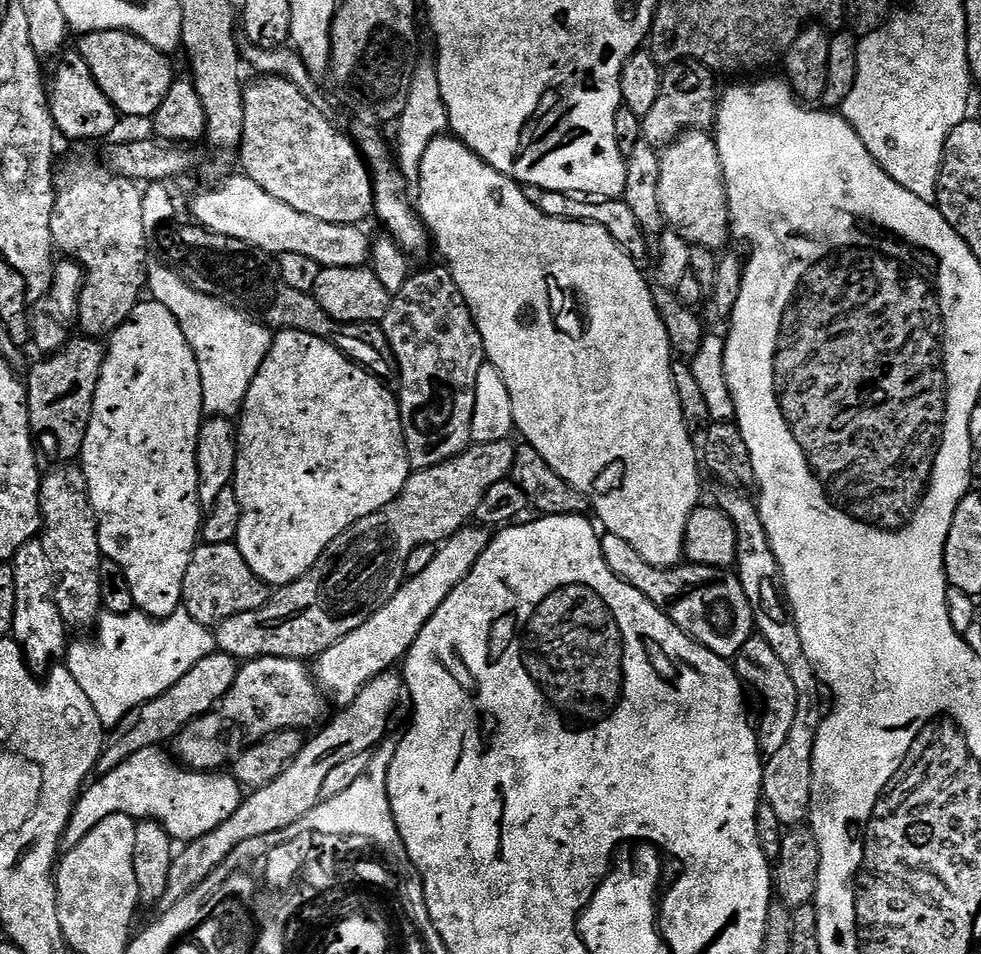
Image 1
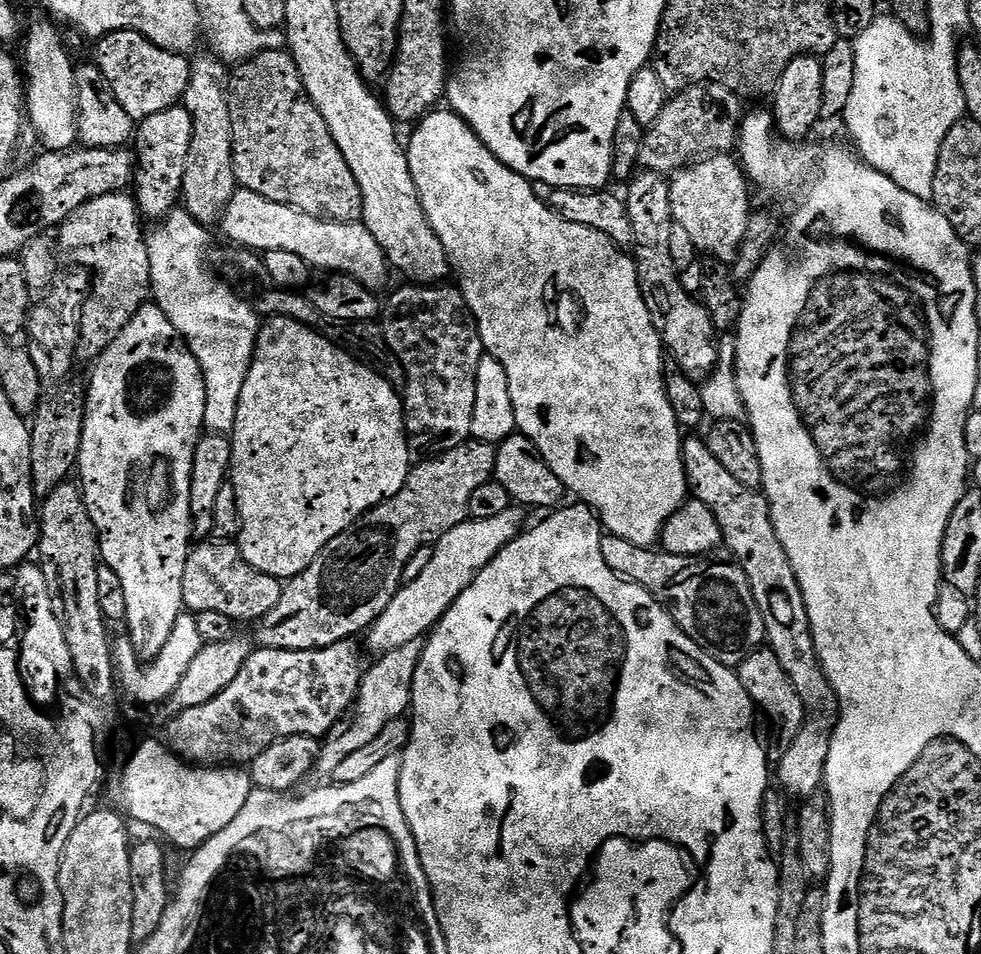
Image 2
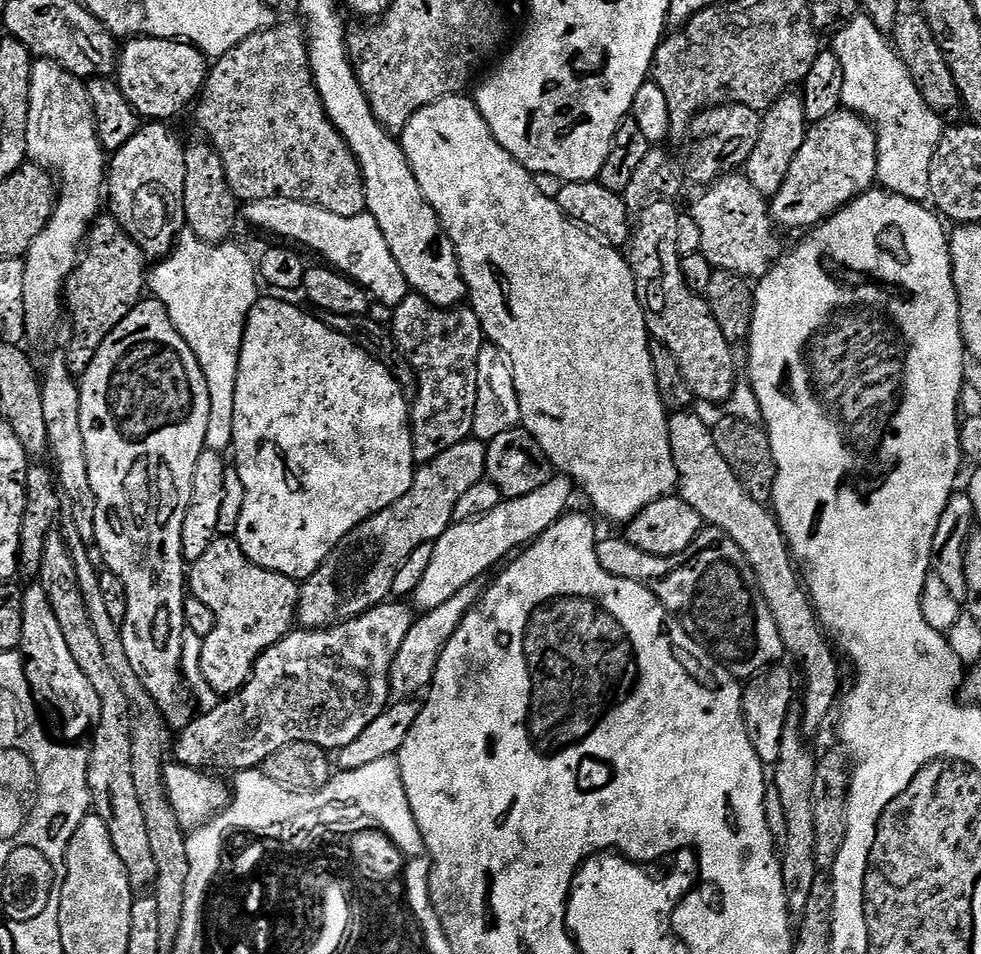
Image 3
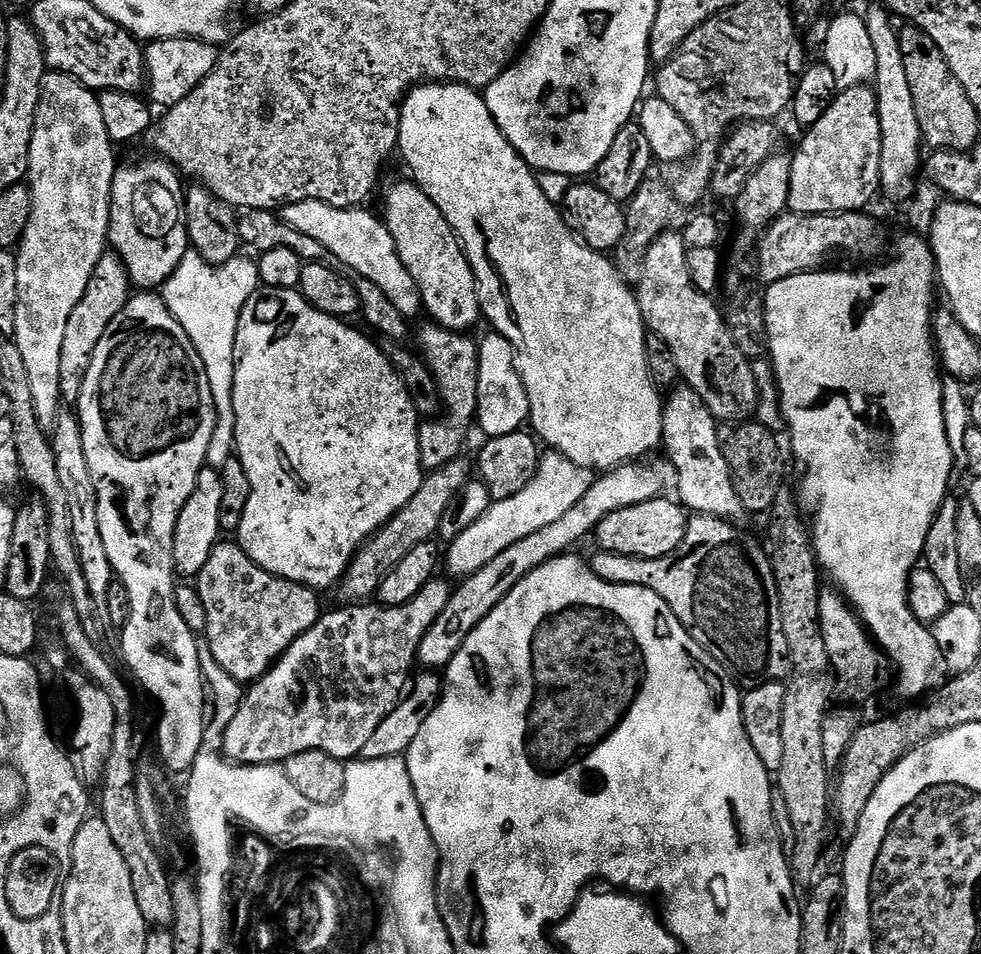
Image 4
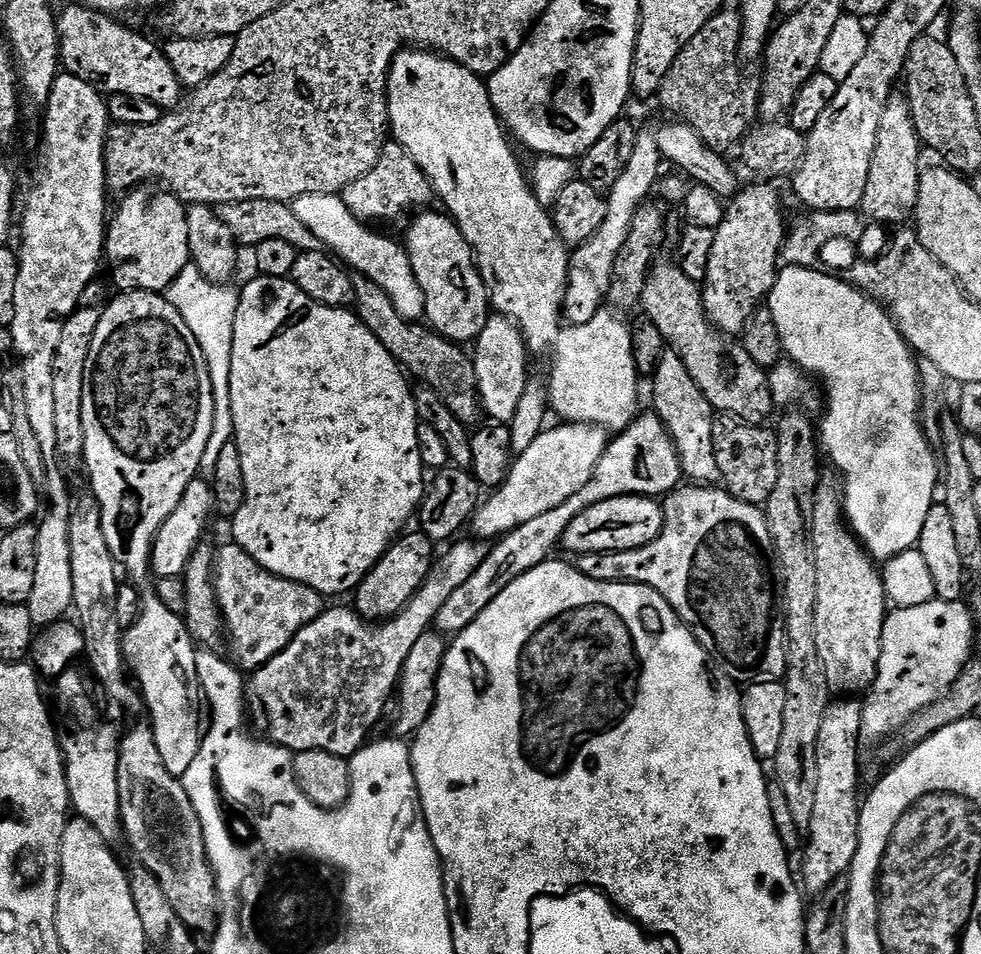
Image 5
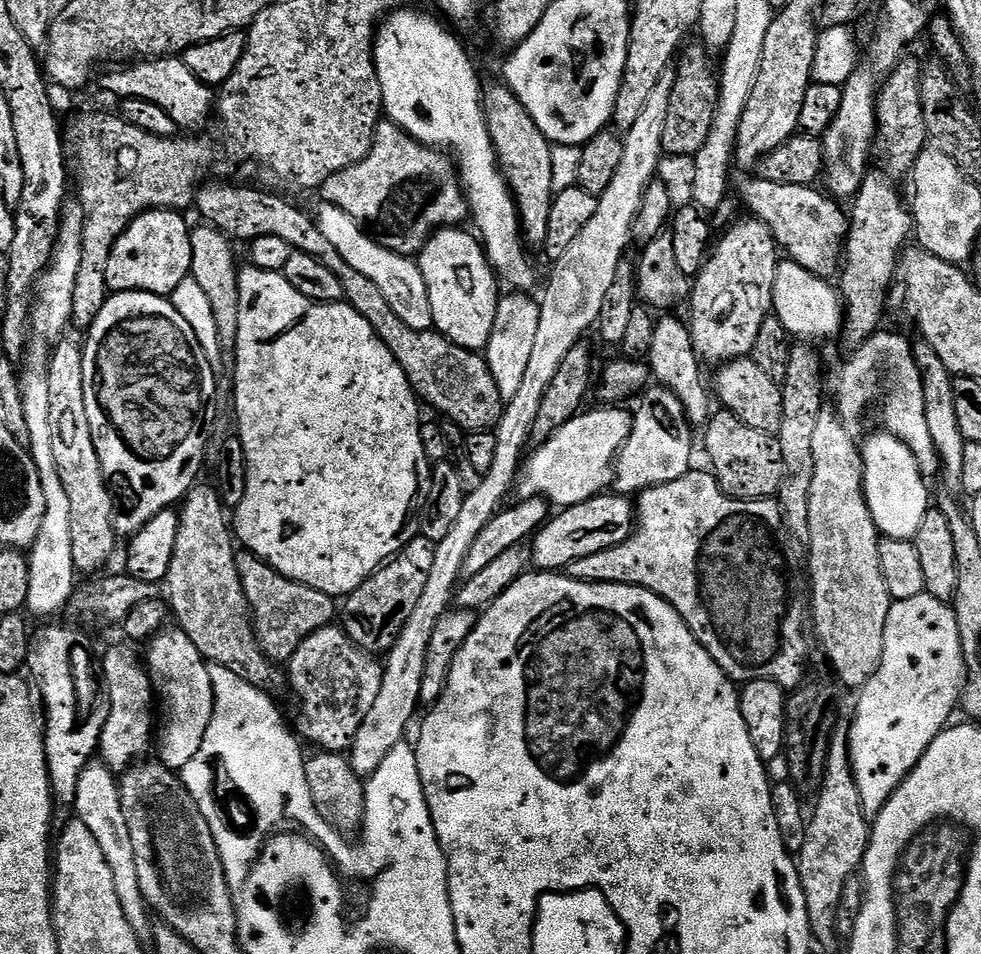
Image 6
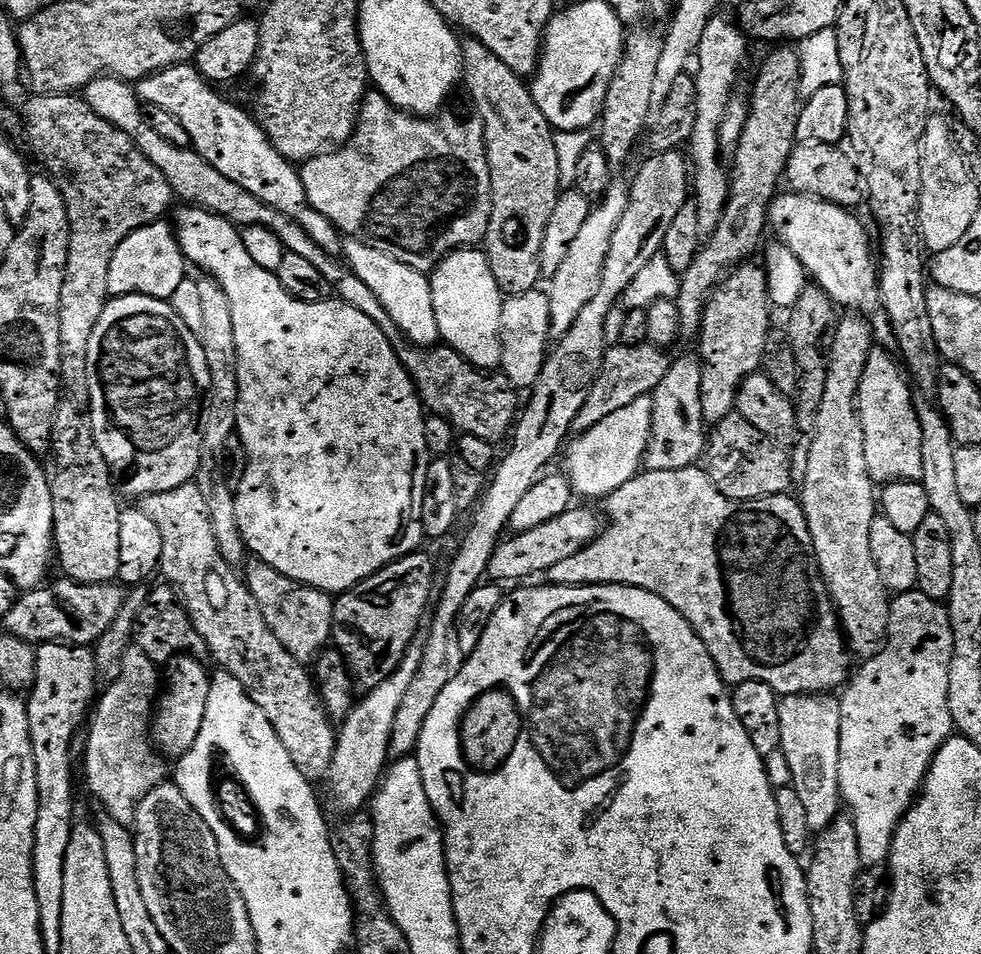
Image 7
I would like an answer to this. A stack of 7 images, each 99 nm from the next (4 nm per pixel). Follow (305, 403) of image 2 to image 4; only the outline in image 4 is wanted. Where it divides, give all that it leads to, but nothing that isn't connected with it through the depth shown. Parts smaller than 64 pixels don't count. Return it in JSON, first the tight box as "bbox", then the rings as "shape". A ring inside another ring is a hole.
{"bbox":[234,286,426,590],"shape":[[[263,286],[256,289],[254,294],[250,294],[250,298],[246,302],[246,306],[242,306],[242,314],[238,322],[238,334],[236,335],[236,365],[234,366],[234,430],[236,431],[234,454],[242,462],[242,470],[246,470],[246,478],[250,482],[250,494],[246,502],[246,510],[242,514],[242,522],[238,529],[238,543],[244,553],[246,553],[252,561],[258,566],[262,566],[270,574],[286,578],[290,582],[298,582],[305,584],[307,588],[315,588],[323,590],[328,588],[332,583],[339,581],[343,577],[345,570],[348,569],[348,563],[352,561],[353,555],[357,548],[368,539],[372,533],[377,532],[387,520],[392,517],[398,510],[402,510],[414,498],[414,494],[418,490],[418,486],[424,481],[426,472],[420,467],[420,455],[418,454],[418,430],[422,423],[421,417],[418,415],[414,402],[410,398],[410,394],[406,390],[404,380],[400,373],[396,371],[395,364],[391,364],[388,355],[384,353],[383,347],[378,343],[375,344],[371,340],[371,335],[363,336],[356,328],[351,328],[351,323],[345,322],[339,316],[331,316],[322,310],[318,310],[314,306],[310,306],[310,302],[306,302],[306,298],[295,288],[265,288]]]}

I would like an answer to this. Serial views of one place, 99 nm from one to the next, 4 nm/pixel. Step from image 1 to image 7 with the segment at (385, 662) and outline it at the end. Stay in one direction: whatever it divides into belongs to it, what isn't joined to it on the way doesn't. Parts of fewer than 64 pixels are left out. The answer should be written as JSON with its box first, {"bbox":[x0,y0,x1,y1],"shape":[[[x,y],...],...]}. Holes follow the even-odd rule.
{"bbox":[563,396,653,498],"shape":[[[643,396],[638,398],[638,402],[630,402],[630,406],[625,406],[623,410],[610,414],[610,418],[602,418],[602,422],[598,422],[598,426],[579,433],[575,437],[576,441],[573,439],[567,445],[566,454],[568,452],[568,457],[564,460],[565,469],[563,468],[568,483],[572,485],[573,493],[577,497],[597,496],[597,498],[603,498],[609,496],[614,490],[618,490],[618,486],[626,486],[626,482],[630,482],[630,478],[637,476],[641,471],[644,455],[648,452],[648,439],[652,433],[653,418],[652,398],[651,396]]]}

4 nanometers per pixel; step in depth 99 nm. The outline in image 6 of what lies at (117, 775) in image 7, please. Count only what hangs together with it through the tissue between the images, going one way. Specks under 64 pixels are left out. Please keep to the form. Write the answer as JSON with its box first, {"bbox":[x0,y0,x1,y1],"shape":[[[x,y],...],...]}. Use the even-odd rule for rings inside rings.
{"bbox":[98,642,154,774],"shape":[[[128,642],[116,644],[104,656],[102,676],[108,708],[104,718],[104,729],[100,735],[98,756],[116,774],[123,774],[133,764],[143,761],[154,744],[154,689],[148,676],[145,661]],[[132,647],[132,648],[131,648]],[[108,687],[108,692],[107,688]]]}

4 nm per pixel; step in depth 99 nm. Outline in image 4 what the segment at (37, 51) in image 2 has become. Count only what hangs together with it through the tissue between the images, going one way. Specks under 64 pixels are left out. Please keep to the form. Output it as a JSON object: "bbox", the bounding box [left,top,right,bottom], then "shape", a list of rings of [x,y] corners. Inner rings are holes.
{"bbox":[14,71,118,430],"shape":[[[49,71],[45,75],[43,86],[40,87],[34,134],[30,138],[30,162],[26,183],[32,193],[32,208],[20,243],[14,252],[18,266],[18,314],[14,318],[14,339],[18,351],[22,354],[22,362],[26,362],[30,394],[34,397],[34,414],[38,414],[38,422],[45,430],[54,428],[62,410],[58,377],[66,322],[70,322],[74,306],[82,302],[82,294],[86,294],[86,286],[90,286],[94,266],[98,266],[109,247],[110,194],[118,167],[115,151],[117,152],[117,149],[106,134],[106,122],[102,119],[99,95],[65,72]]]}

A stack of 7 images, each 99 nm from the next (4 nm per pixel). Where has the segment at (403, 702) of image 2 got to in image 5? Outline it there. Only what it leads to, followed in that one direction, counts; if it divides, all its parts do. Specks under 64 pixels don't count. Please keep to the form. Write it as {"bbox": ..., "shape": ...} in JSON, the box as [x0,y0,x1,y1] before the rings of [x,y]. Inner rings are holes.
{"bbox":[435,410,681,634],"shape":[[[648,410],[645,416],[644,413],[637,415],[629,428],[609,439],[607,450],[602,458],[598,458],[598,466],[592,472],[592,480],[586,482],[586,486],[582,486],[574,498],[566,498],[562,506],[554,506],[554,510],[546,510],[546,514],[530,518],[530,522],[507,532],[491,545],[486,562],[482,562],[482,566],[470,574],[470,579],[463,586],[458,586],[454,594],[450,594],[446,606],[438,610],[435,627],[444,634],[458,634],[470,626],[470,622],[474,622],[474,618],[478,618],[478,614],[482,614],[482,610],[486,610],[486,606],[490,606],[490,602],[494,602],[494,598],[498,598],[498,594],[510,586],[510,582],[544,563],[555,553],[552,551],[563,541],[566,526],[570,526],[570,522],[574,522],[582,510],[619,496],[660,498],[677,487],[681,480],[680,459],[660,417],[652,410]]]}

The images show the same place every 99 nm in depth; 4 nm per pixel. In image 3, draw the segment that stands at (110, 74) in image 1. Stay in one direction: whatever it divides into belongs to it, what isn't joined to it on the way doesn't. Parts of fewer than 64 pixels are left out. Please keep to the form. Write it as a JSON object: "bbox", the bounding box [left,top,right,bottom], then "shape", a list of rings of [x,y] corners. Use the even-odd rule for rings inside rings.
{"bbox":[114,36,210,122],"shape":[[[138,36],[127,41],[128,44],[119,49],[118,67],[114,73],[122,94],[126,94],[126,102],[130,102],[137,116],[148,122],[172,122],[172,119],[193,101],[204,90],[204,82],[210,71],[209,57],[198,51],[193,44],[183,40],[163,40],[153,36]]]}

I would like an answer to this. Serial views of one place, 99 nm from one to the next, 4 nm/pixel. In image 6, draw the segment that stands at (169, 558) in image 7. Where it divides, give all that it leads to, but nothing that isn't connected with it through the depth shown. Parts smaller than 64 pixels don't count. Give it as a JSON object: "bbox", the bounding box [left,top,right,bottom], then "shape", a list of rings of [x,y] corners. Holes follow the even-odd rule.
{"bbox":[166,483,274,689],"shape":[[[211,483],[193,484],[178,515],[178,542],[174,542],[174,558],[170,558],[166,581],[166,603],[174,620],[176,616],[175,623],[184,631],[186,638],[198,646],[200,655],[209,664],[232,668],[238,678],[256,688],[267,689],[274,664],[256,641],[252,613],[248,610],[242,582],[238,578],[238,548],[234,543],[229,513],[219,492]]]}

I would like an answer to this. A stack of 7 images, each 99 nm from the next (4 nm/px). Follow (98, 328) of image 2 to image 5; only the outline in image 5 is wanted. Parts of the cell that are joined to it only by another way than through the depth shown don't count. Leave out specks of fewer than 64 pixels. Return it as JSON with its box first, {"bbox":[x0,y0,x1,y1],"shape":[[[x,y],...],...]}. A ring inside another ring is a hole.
{"bbox":[54,282,106,461],"shape":[[[100,282],[86,286],[80,305],[72,311],[62,326],[62,338],[54,354],[54,411],[56,412],[58,453],[68,460],[79,461],[84,454],[86,434],[82,430],[82,394],[86,386],[86,358],[90,358],[90,346],[94,342],[94,330],[106,307],[106,295]]]}

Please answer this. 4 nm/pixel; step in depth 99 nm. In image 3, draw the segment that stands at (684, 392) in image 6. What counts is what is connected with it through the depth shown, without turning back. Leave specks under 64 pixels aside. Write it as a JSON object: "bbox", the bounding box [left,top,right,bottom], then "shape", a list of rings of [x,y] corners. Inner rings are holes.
{"bbox":[668,410,840,733],"shape":[[[691,410],[674,412],[668,418],[668,433],[670,454],[676,467],[678,495],[687,504],[694,506],[694,510],[698,510],[705,525],[725,532],[739,546],[742,554],[746,554],[746,562],[750,562],[758,578],[762,598],[766,598],[766,606],[770,606],[770,614],[774,614],[784,651],[789,657],[792,655],[797,666],[804,671],[804,688],[808,691],[808,697],[804,700],[803,727],[809,733],[816,732],[832,708],[832,699],[840,692],[840,668],[832,653],[833,645],[826,639],[825,629],[812,607],[807,587],[798,575],[784,531],[773,509],[750,498],[742,482],[734,478],[734,470],[730,470],[726,458],[718,454],[718,446],[714,446],[709,421],[704,421]]]}

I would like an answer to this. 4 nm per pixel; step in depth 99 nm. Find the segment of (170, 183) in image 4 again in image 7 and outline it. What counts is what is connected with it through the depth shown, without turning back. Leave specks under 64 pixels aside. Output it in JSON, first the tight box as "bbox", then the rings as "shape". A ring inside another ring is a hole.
{"bbox":[109,218,186,301],"shape":[[[161,218],[134,230],[114,250],[110,258],[109,297],[149,296],[155,300],[171,301],[174,290],[186,279],[184,252],[176,237],[175,227]]]}

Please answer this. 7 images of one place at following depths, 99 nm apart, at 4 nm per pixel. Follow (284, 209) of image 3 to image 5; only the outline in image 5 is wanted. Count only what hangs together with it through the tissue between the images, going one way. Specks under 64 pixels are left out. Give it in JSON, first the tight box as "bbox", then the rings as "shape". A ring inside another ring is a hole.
{"bbox":[291,194,426,322],"shape":[[[302,194],[297,200],[291,201],[291,205],[294,214],[298,214],[298,218],[314,233],[314,238],[318,238],[321,245],[329,253],[339,257],[349,269],[366,274],[366,278],[378,282],[378,286],[382,286],[382,290],[386,290],[386,294],[394,302],[394,310],[398,310],[398,314],[402,314],[402,318],[417,322],[425,319],[426,298],[422,294],[422,286],[418,286],[418,278],[414,278],[414,270],[410,266],[407,251],[401,245],[399,248],[394,241],[387,240],[384,236],[379,236],[376,233],[379,231],[361,224],[358,218],[354,218],[354,214],[350,214],[350,210],[346,206],[343,195]]]}

